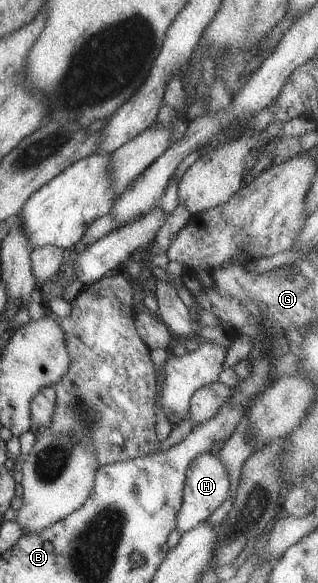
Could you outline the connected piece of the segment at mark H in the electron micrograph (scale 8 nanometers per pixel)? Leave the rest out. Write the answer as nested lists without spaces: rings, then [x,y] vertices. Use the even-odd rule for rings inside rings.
[[[216,450],[204,451],[192,460],[187,468],[184,498],[177,514],[177,528],[181,534],[201,522],[208,521],[209,516],[226,500],[230,488],[230,478]]]

